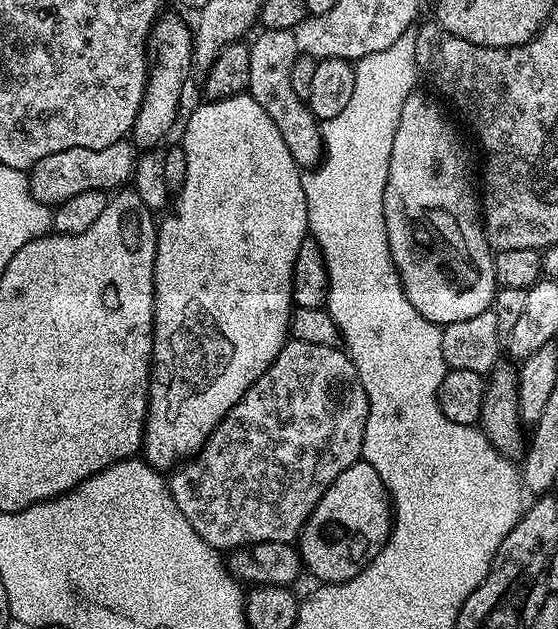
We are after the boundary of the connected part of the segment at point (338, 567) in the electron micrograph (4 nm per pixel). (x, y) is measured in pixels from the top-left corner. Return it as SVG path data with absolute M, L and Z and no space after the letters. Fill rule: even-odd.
M362 461L349 465L329 489L321 497L321 501L313 509L313 513L307 519L307 524L303 526L303 533L297 540L297 548L300 557L303 559L303 566L308 572L310 570L319 578L320 584L324 583L344 583L357 573L361 573L377 557L379 550L387 544L387 538L391 536L391 525L393 522L393 504L391 493L387 490L383 479L373 469L373 465Z

